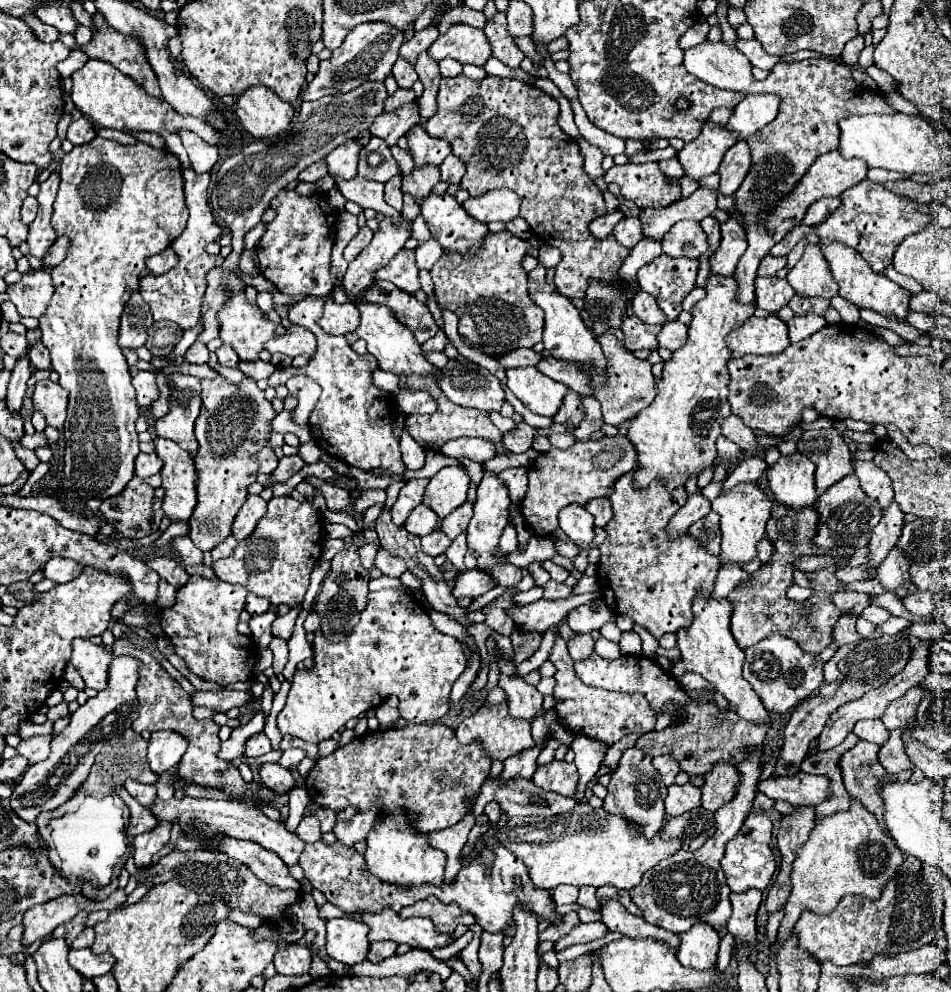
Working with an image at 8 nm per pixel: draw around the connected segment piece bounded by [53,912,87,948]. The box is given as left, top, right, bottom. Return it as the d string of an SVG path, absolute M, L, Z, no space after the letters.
M83 912L83 916L75 916L75 920L69 920L67 924L61 924L59 928L55 928L53 936L55 938L63 938L67 942L67 946L71 948L71 942L77 938L77 934L85 928L85 920L87 920L87 912Z

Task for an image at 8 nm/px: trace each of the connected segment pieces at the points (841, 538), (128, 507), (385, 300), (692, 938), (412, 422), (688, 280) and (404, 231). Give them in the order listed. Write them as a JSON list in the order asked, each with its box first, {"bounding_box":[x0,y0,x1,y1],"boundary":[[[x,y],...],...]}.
[{"bounding_box":[815,474,881,548],"boundary":[[[855,474],[845,476],[839,480],[839,484],[833,484],[827,492],[823,492],[815,508],[819,512],[819,530],[815,536],[815,544],[821,548],[833,548],[833,546],[865,546],[871,538],[871,530],[881,520],[881,508],[877,502],[873,502],[859,486],[859,480]]]},{"bounding_box":[99,476,165,538],"boundary":[[[133,476],[117,496],[105,498],[99,510],[125,538],[143,538],[159,530],[161,518],[165,516],[161,500],[155,498],[155,490],[139,476]]]},{"bounding_box":[361,282,439,344],"boundary":[[[377,282],[373,288],[369,288],[361,300],[389,306],[395,312],[395,316],[399,318],[399,322],[403,322],[407,328],[411,328],[411,332],[415,334],[415,340],[419,344],[425,344],[429,338],[433,338],[437,334],[439,328],[423,302],[419,302],[415,296],[405,294],[403,290],[395,288],[395,284],[389,284],[389,292],[383,294],[383,292],[379,292],[379,284],[381,282]]]},{"bounding_box":[677,922,719,970],"boundary":[[[697,922],[687,932],[679,936],[679,950],[677,958],[687,968],[697,970],[711,970],[717,964],[717,950],[719,950],[719,934],[709,924]]]},{"bounding_box":[405,376,505,452],"boundary":[[[409,376],[407,380],[407,388],[411,392],[417,392],[417,390],[425,390],[429,392],[435,402],[437,402],[437,412],[435,414],[411,414],[407,416],[405,420],[405,428],[409,432],[409,436],[423,448],[423,450],[439,450],[441,444],[449,442],[449,440],[455,440],[455,438],[461,438],[461,436],[481,436],[481,438],[487,438],[487,440],[493,440],[499,448],[499,452],[505,452],[503,446],[501,446],[501,432],[495,428],[495,424],[491,424],[489,420],[489,414],[487,412],[481,412],[481,410],[471,410],[471,408],[463,408],[463,406],[457,406],[453,404],[451,400],[447,400],[447,396],[443,396],[439,384],[431,378],[431,376]]]},{"bounding_box":[637,258,697,320],"boundary":[[[655,258],[637,272],[637,282],[643,292],[657,298],[665,316],[675,320],[683,310],[683,298],[695,288],[697,266],[691,258]]]},{"bounding_box":[343,218,411,296],"boundary":[[[383,218],[369,246],[365,246],[363,252],[349,264],[347,274],[343,278],[345,292],[349,296],[357,296],[357,292],[361,292],[373,280],[375,270],[383,268],[403,248],[409,236],[411,220],[403,218],[401,222],[395,222],[391,218]]]}]

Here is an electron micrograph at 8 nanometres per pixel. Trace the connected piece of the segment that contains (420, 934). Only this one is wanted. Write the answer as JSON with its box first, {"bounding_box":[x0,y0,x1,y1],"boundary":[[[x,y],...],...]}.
{"bounding_box":[359,908,451,950],"boundary":[[[383,908],[381,912],[359,914],[361,922],[369,926],[367,938],[371,942],[393,940],[397,944],[409,944],[411,948],[433,950],[439,946],[447,946],[451,940],[451,934],[437,934],[431,920],[427,918],[401,918],[391,908]]]}

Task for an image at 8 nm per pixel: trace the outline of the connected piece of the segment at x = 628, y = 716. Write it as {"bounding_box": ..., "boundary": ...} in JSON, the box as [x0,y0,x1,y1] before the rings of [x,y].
{"bounding_box":[547,636,655,744],"boundary":[[[561,636],[555,638],[553,650],[547,660],[557,666],[555,714],[575,734],[589,736],[589,738],[601,740],[605,744],[615,744],[617,740],[621,740],[623,736],[627,736],[631,732],[651,732],[653,730],[655,712],[649,706],[649,702],[645,700],[645,696],[641,696],[641,694],[615,694],[615,692],[607,692],[607,690],[599,690],[599,688],[591,688],[591,686],[583,684],[575,676],[573,660],[567,652],[567,642]]]}

